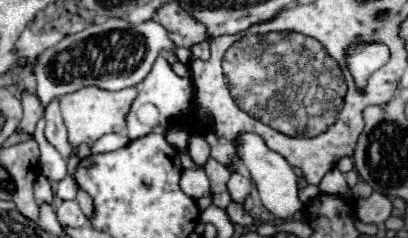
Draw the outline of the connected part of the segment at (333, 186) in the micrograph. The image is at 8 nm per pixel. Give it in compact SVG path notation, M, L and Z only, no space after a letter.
M332 168L324 178L322 182L318 184L320 192L322 194L338 194L338 196L350 196L352 190L346 186L346 178L344 174L338 170L338 168Z

